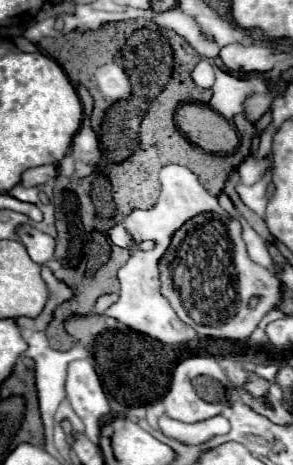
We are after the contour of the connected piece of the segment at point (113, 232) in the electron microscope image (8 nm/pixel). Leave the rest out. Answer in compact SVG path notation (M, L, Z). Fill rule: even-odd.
M121 224L109 228L109 230L107 230L107 238L109 238L111 244L115 244L115 246L119 246L119 248L125 248L125 246L131 246L131 244L133 244L131 236L127 234L127 230L125 230Z

